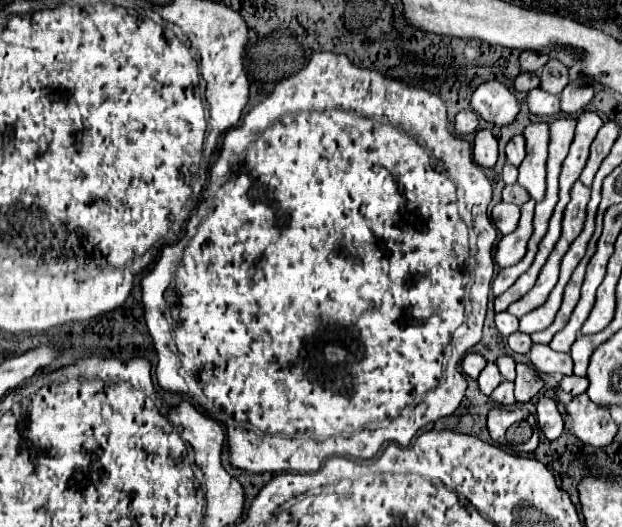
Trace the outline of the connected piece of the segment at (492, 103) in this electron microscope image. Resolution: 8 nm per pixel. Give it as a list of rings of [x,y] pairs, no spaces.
[[[500,82],[480,84],[470,100],[470,108],[494,126],[508,126],[518,114],[518,102]]]

